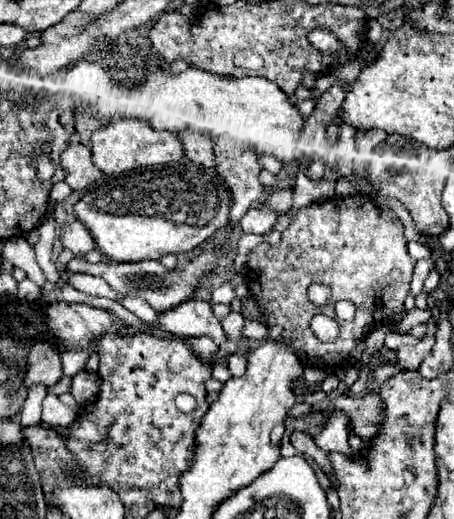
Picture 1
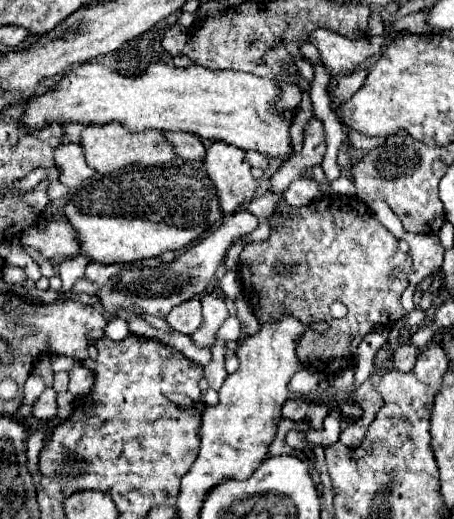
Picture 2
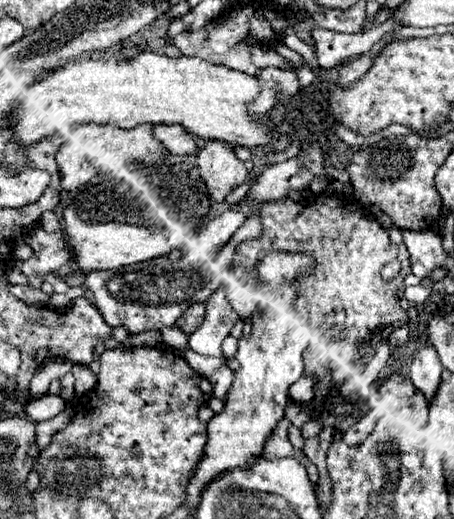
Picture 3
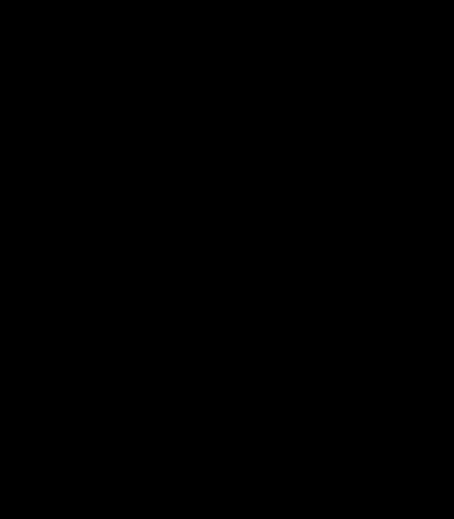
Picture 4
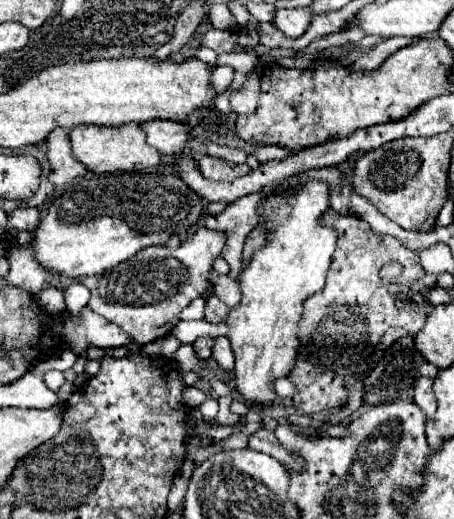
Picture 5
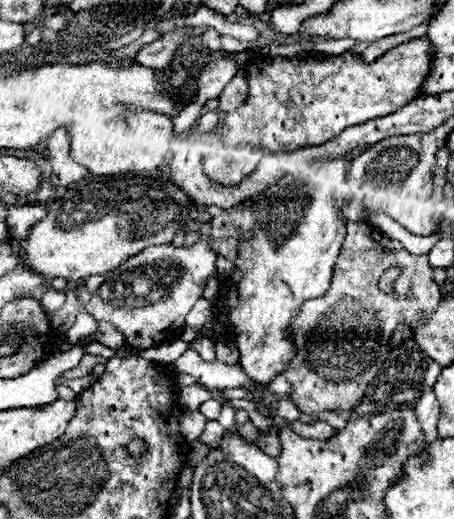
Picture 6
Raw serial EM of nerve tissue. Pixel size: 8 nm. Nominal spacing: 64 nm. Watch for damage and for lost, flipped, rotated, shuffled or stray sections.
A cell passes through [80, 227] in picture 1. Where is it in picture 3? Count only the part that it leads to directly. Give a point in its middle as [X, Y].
[51, 254]

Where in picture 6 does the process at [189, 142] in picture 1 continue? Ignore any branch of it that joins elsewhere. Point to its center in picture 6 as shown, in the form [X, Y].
[154, 133]

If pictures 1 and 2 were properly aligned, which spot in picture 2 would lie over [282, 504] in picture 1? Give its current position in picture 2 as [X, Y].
[278, 503]

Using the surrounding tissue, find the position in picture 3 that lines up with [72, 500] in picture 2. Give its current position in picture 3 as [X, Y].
[76, 503]

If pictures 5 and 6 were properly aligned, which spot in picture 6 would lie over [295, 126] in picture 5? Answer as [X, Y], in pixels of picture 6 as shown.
[290, 124]

